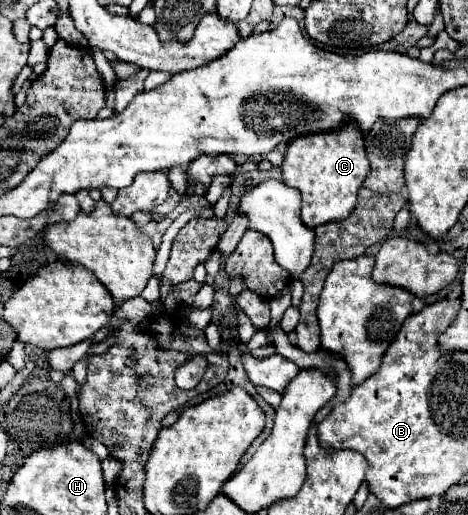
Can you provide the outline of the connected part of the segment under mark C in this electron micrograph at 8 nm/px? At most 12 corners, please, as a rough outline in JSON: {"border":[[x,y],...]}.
{"border":[[355,123],[297,137],[283,183],[303,225],[343,221],[369,173]]}

